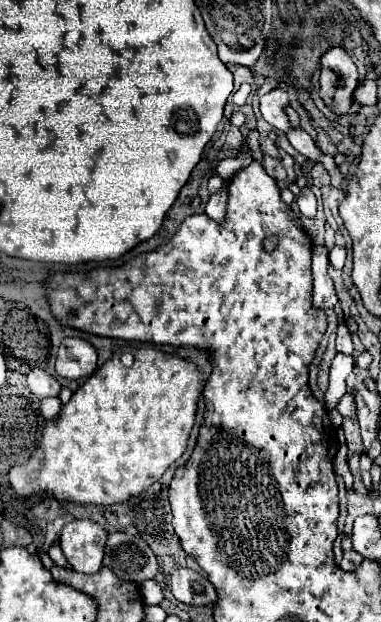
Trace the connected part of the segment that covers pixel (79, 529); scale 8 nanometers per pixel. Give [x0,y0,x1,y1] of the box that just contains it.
[59,519,107,573]

